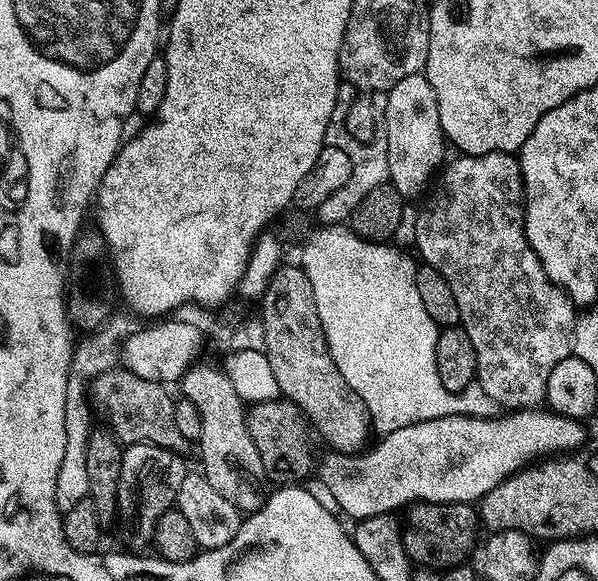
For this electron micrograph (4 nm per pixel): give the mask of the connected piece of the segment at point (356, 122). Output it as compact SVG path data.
M347 82L341 83L334 106L334 114L328 120L328 129L324 135L325 141L331 147L346 150L346 154L352 163L350 178L347 180L346 186L342 186L342 190L336 191L335 194L330 194L330 198L326 198L326 202L322 202L322 206L318 210L318 216L321 216L324 219L323 223L328 226L340 226L351 221L358 202L362 202L362 198L366 198L366 194L370 194L370 190L374 190L374 186L389 183L386 140L378 138L378 140L370 141L369 144L363 144L356 137L359 132L378 131L379 133L381 131L385 97L380 94L373 95L371 99L368 99L372 101L364 100L361 102L360 108L356 108L360 96L362 97L361 89Z

